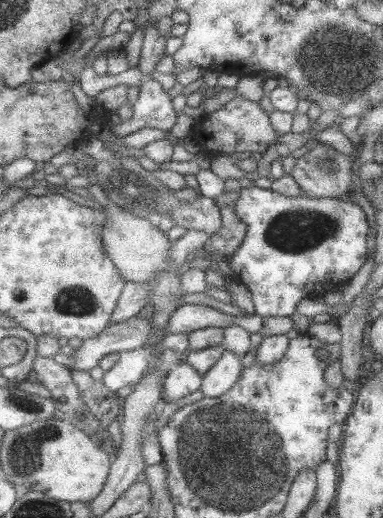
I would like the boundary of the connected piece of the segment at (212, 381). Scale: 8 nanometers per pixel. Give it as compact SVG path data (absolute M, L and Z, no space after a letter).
M225 349L201 378L199 390L203 393L203 397L218 397L228 392L239 379L242 370L239 361L239 356Z

